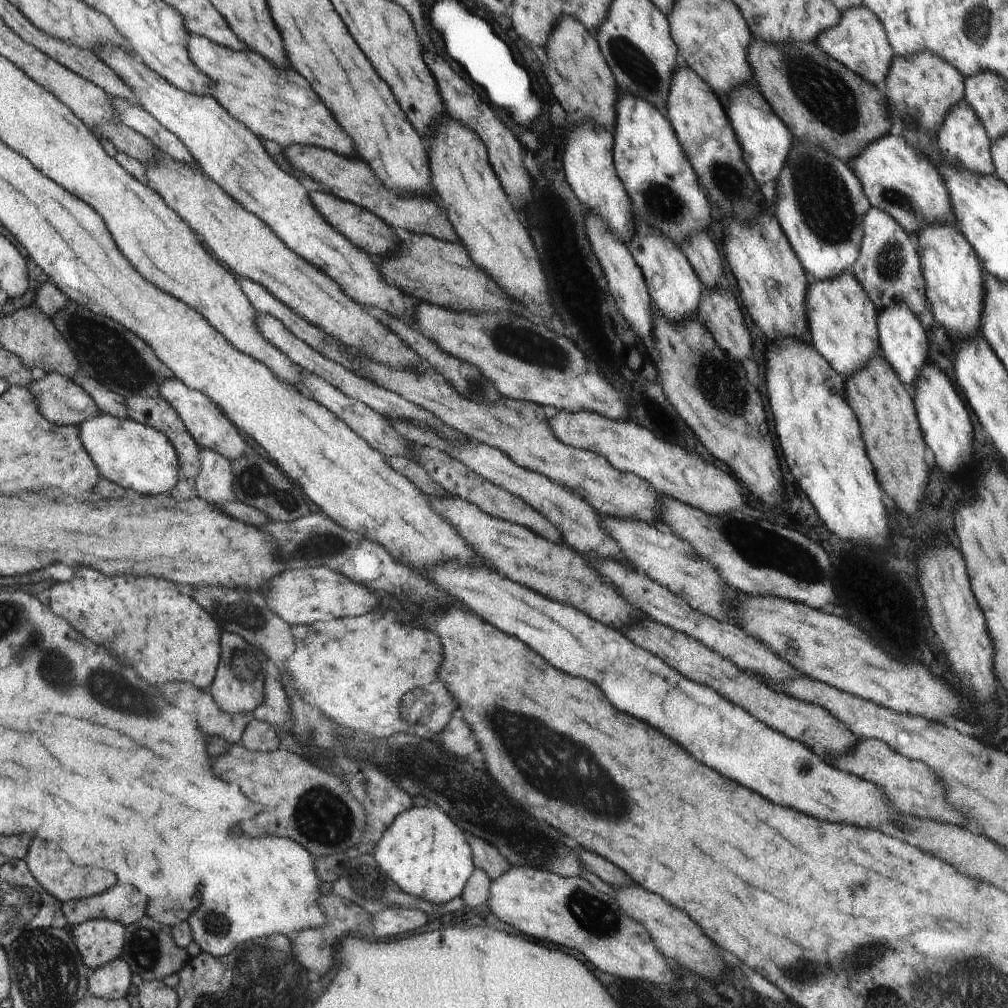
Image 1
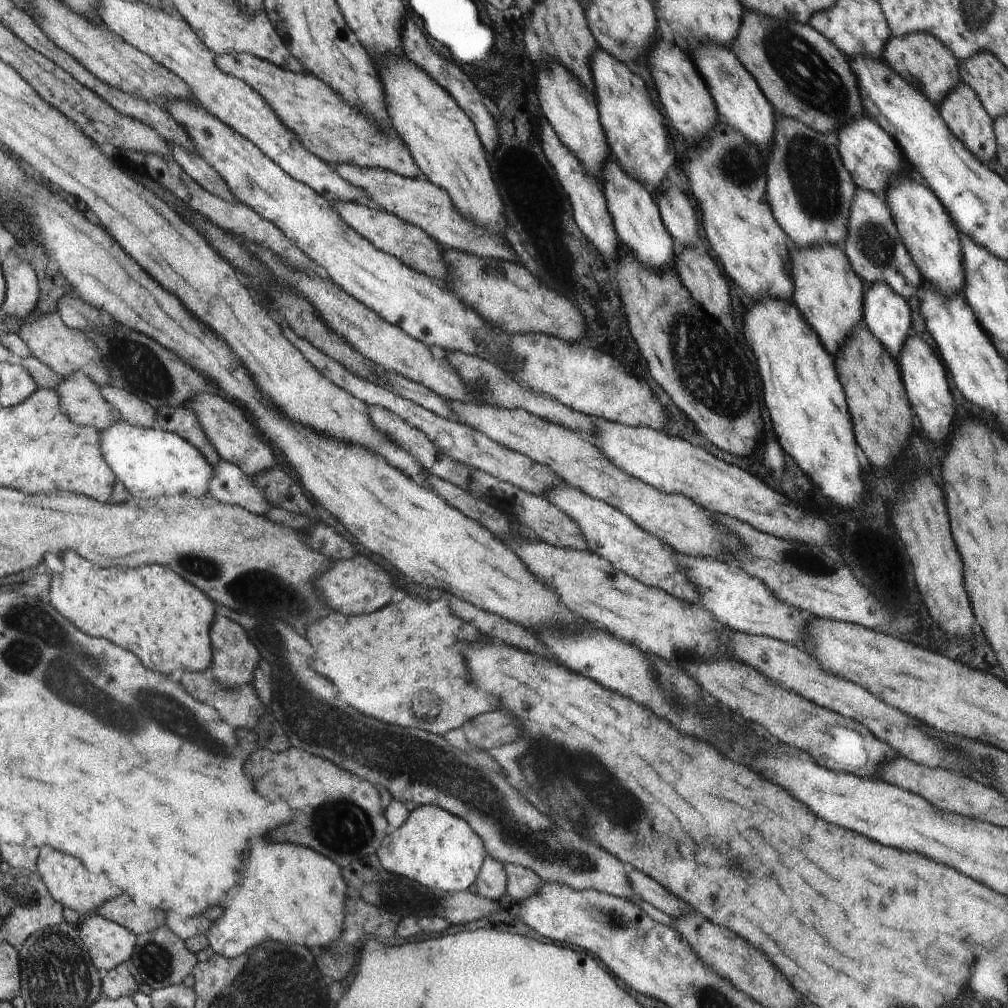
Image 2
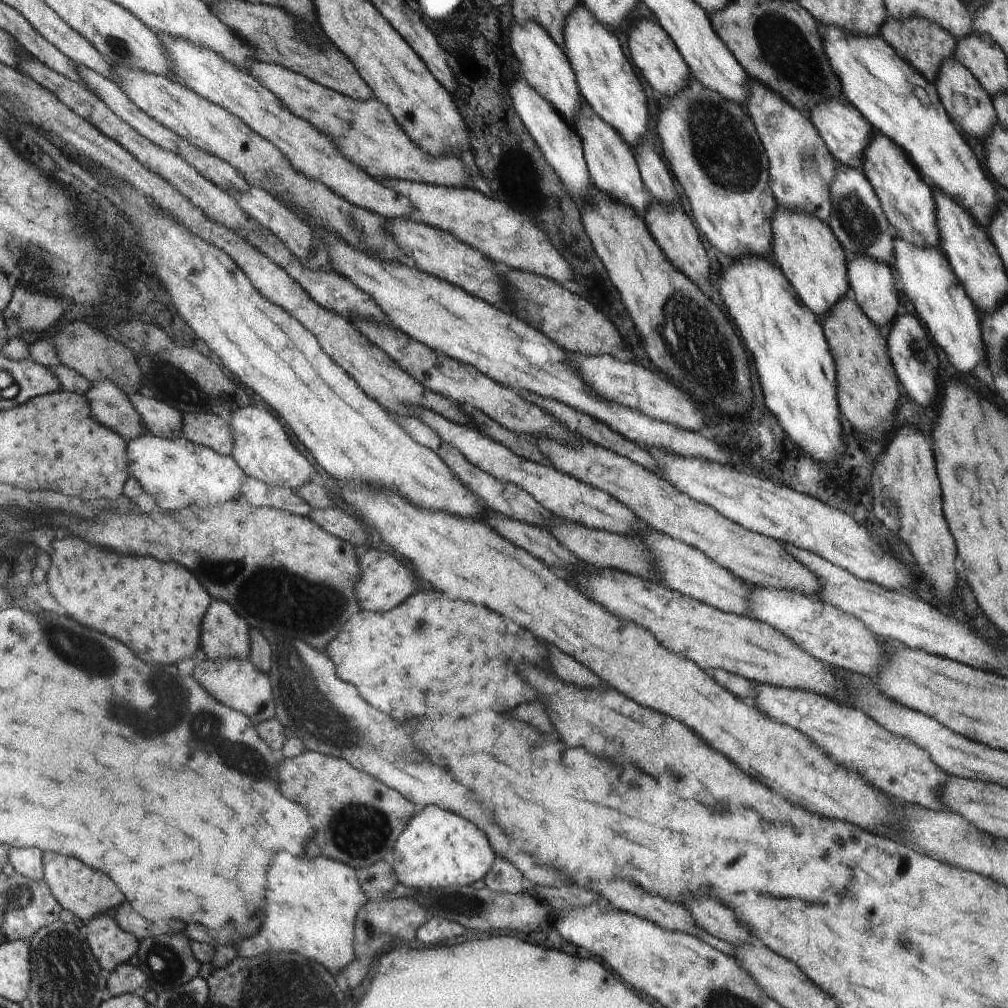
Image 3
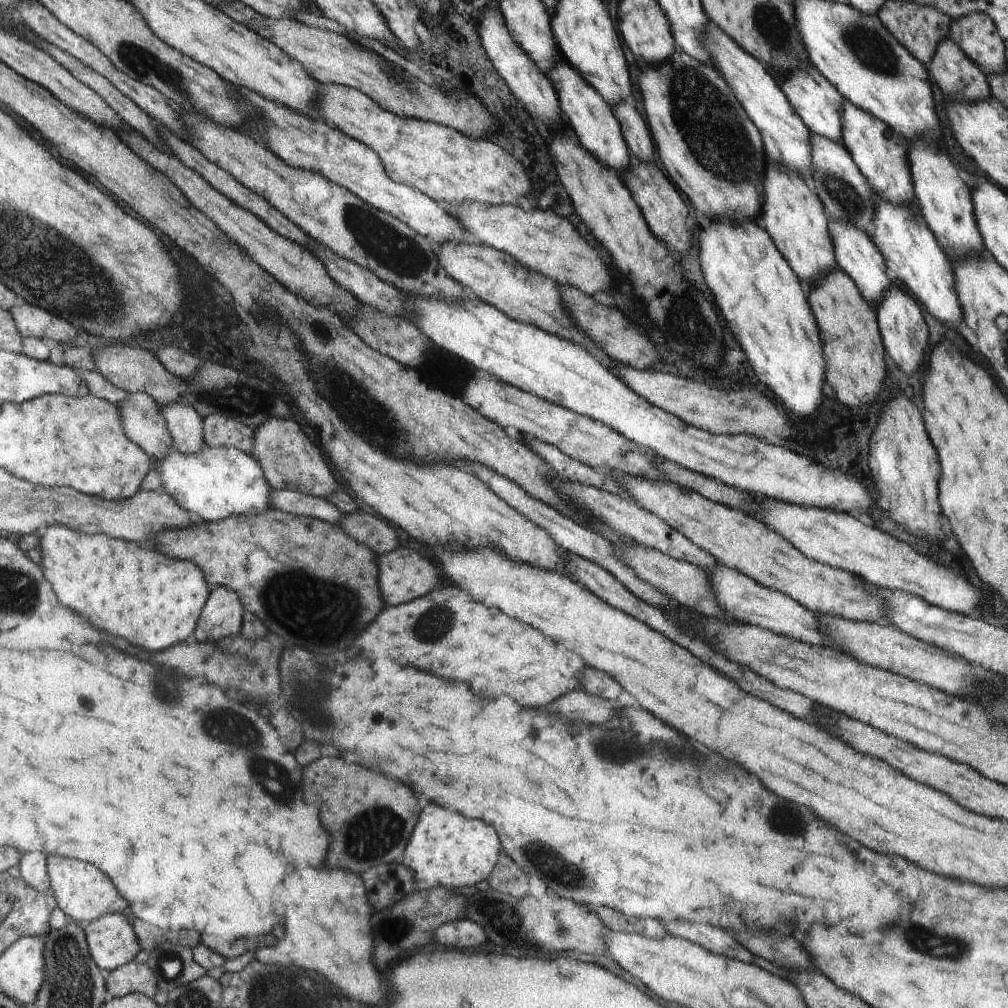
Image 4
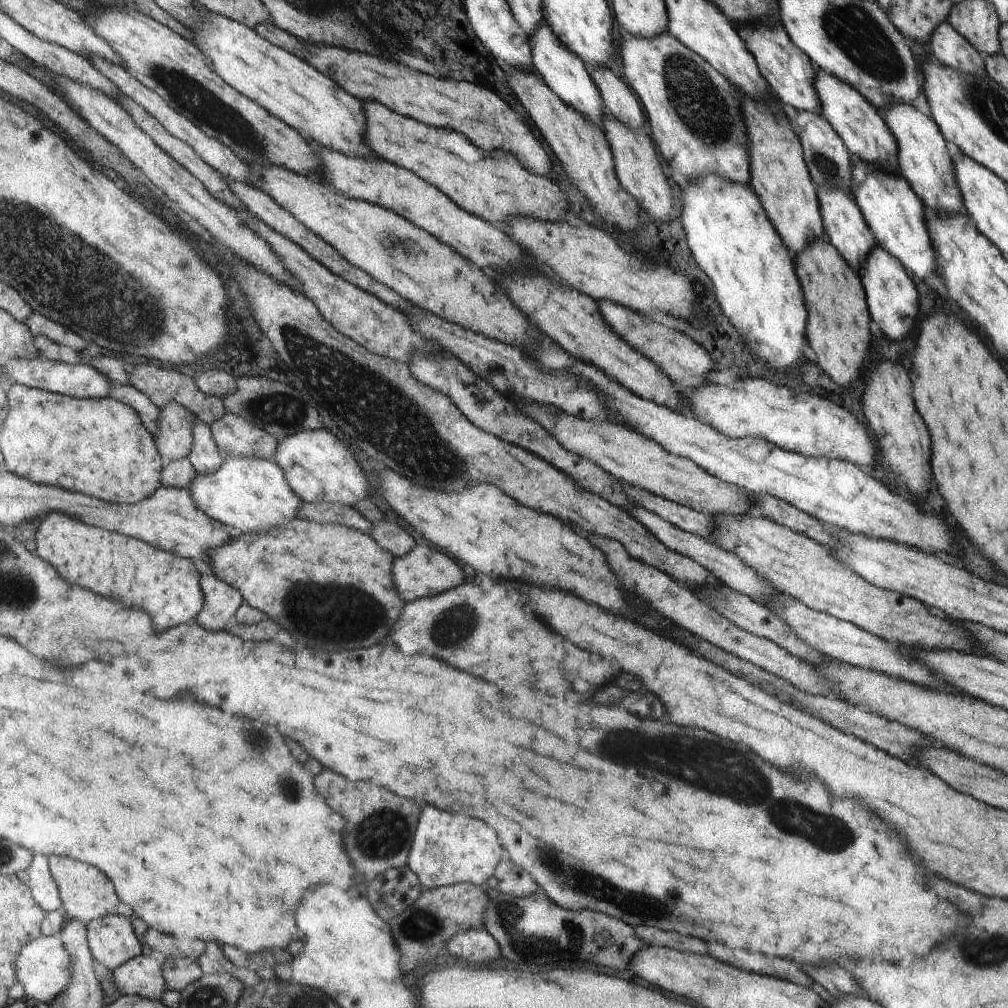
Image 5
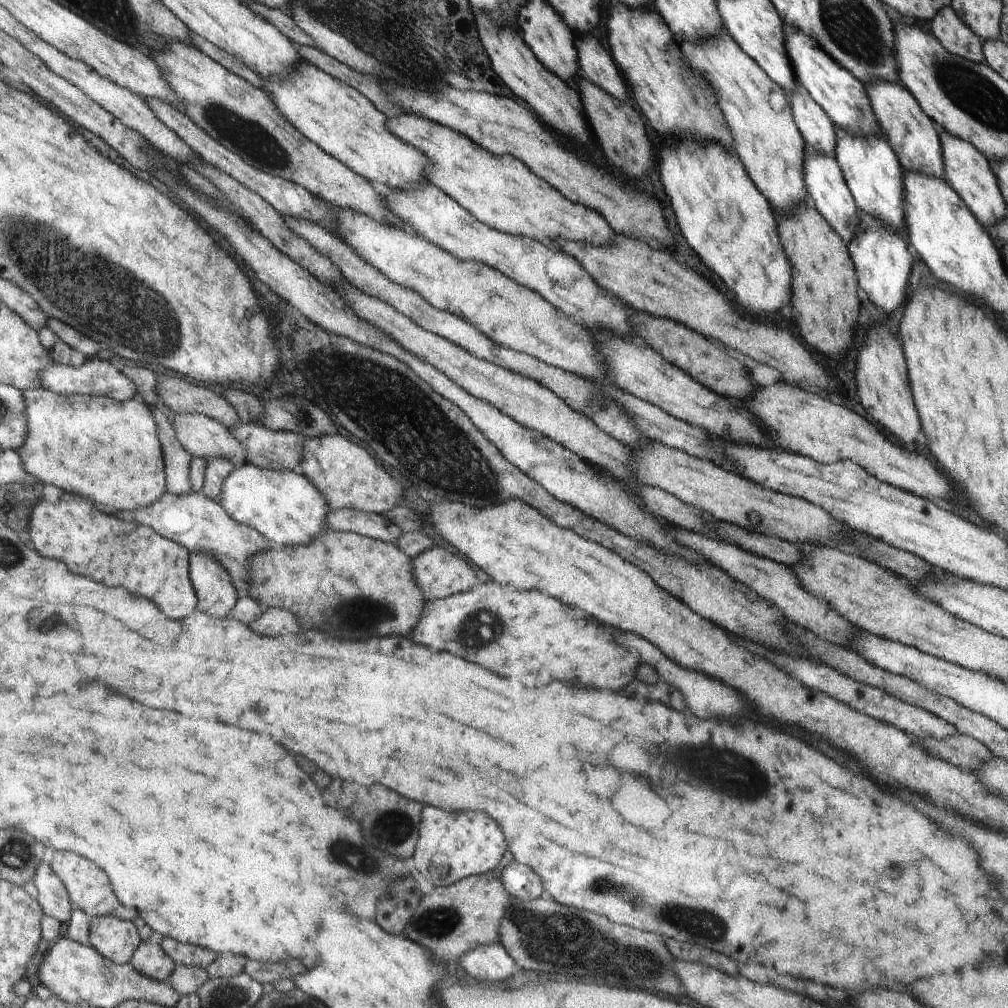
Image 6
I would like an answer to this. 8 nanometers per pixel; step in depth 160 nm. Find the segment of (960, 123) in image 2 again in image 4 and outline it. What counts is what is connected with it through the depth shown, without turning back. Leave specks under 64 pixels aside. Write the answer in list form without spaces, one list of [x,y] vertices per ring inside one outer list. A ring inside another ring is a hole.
[[[950,38],[939,44],[929,67],[948,99],[968,102],[986,99],[991,94],[986,75]]]

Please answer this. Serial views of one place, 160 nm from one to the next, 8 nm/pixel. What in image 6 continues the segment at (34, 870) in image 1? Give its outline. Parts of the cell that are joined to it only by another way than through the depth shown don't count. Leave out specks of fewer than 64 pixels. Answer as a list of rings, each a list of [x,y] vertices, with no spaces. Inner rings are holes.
[[[56,852],[52,858],[52,870],[64,883],[69,894],[72,909],[83,910],[90,918],[98,917],[98,914],[112,914],[124,920],[134,920],[136,909],[126,908],[115,895],[114,886],[104,870],[98,870],[98,866],[84,856],[72,854],[72,852]]]

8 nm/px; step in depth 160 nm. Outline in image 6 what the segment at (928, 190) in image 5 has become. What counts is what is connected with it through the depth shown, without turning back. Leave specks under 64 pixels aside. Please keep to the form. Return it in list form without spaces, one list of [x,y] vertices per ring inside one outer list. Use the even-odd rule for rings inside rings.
[[[882,79],[866,84],[866,91],[879,121],[879,128],[898,154],[904,170],[924,171],[944,179],[946,172],[943,148],[940,148],[941,138],[938,138],[932,120],[923,111],[923,107],[918,106],[919,101],[912,96],[911,91],[898,81]]]

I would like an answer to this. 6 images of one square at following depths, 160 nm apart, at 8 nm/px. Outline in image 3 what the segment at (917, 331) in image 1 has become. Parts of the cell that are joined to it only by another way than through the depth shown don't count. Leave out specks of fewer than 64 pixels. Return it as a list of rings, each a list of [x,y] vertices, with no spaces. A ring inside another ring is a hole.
[[[854,255],[848,268],[852,298],[876,325],[888,330],[900,306],[890,266],[866,255]]]

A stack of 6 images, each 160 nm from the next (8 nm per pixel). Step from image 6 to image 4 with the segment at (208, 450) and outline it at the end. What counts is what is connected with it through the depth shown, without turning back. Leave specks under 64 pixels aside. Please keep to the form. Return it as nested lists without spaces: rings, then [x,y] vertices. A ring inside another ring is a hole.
[[[129,393],[129,397],[123,403],[119,403],[119,408],[123,413],[123,428],[126,429],[127,435],[140,448],[143,448],[154,462],[164,459],[173,448],[176,448],[174,437],[163,415],[163,406],[160,406],[150,395]]]

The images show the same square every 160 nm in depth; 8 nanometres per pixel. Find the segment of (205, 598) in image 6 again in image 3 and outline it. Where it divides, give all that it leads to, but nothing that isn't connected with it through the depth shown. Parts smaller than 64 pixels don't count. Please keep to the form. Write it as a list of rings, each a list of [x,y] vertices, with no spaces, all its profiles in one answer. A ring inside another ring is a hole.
[[[214,600],[204,616],[200,642],[208,659],[242,659],[250,650],[246,619],[231,604]]]

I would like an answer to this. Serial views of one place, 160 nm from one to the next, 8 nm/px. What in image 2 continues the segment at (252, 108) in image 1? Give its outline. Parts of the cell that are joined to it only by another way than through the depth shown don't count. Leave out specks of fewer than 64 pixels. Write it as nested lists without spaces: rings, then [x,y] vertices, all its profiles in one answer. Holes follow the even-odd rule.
[[[246,53],[216,55],[215,63],[227,74],[251,85],[275,109],[279,119],[294,131],[303,145],[330,165],[356,165],[360,168],[381,168],[402,177],[414,178],[420,168],[412,160],[404,142],[396,132],[380,132],[358,108],[344,102],[333,88],[316,76],[296,74],[271,61]]]

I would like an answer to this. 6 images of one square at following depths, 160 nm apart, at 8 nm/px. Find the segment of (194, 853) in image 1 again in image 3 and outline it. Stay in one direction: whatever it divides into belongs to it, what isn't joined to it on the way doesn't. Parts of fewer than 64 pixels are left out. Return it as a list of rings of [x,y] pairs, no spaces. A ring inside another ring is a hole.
[[[278,852],[274,856],[274,862],[268,870],[268,916],[266,924],[260,930],[260,934],[250,936],[246,940],[240,940],[234,948],[240,957],[255,957],[264,955],[268,950],[284,950],[284,952],[298,952],[302,956],[308,956],[326,968],[332,968],[332,972],[340,974],[344,968],[354,960],[354,938],[356,914],[363,908],[363,904],[368,902],[366,893],[360,888],[358,882],[358,872],[350,865],[342,862],[334,862],[328,858],[316,858],[316,860],[306,860],[292,856],[288,852]]]

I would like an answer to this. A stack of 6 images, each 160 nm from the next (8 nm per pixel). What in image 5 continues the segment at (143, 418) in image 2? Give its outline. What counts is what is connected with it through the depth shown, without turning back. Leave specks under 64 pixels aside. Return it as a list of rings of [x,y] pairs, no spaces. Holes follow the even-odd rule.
[[[195,418],[193,445],[188,458],[198,475],[211,475],[219,470],[225,457],[214,442],[210,426]]]

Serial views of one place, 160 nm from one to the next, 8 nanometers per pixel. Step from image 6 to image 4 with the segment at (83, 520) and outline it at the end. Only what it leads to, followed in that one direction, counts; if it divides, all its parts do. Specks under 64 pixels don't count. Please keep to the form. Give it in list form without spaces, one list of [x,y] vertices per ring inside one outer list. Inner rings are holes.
[[[52,524],[42,536],[42,566],[52,580],[59,600],[86,616],[98,628],[116,638],[128,638],[134,646],[158,652],[184,642],[208,600],[206,574],[192,561],[176,560],[160,552],[104,534],[80,534],[62,524]]]

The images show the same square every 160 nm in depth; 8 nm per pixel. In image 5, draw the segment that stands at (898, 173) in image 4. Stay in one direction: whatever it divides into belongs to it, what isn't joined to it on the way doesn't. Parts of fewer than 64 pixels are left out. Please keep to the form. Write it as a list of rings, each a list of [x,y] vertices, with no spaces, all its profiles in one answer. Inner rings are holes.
[[[818,68],[818,76],[816,76],[816,92],[822,102],[822,116],[842,137],[854,159],[876,165],[884,170],[898,168],[898,142],[894,133],[884,120],[880,110],[863,93],[820,68]]]

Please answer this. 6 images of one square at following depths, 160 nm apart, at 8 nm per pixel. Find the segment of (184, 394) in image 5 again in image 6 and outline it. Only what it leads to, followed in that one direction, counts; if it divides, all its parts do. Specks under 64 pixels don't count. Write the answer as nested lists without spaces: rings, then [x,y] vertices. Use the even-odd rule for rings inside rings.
[[[159,376],[156,392],[176,414],[201,414],[219,421],[220,424],[227,425],[230,430],[236,428],[241,422],[238,410],[222,395],[218,395],[212,389],[205,388],[204,386],[191,384],[184,378]]]

